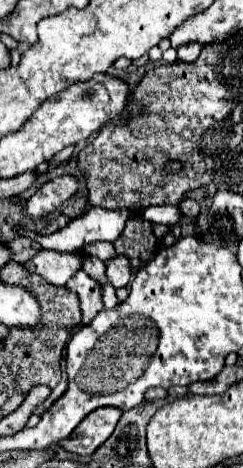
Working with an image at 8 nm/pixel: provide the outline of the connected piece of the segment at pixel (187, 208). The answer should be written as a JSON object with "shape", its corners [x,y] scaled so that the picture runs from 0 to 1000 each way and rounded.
{"shape":[[[786,423],[745,427],[745,432],[737,432],[737,449],[745,449],[745,457],[753,457],[753,462],[794,466],[794,470],[819,462],[819,436],[811,436],[802,427],[786,427]]]}

